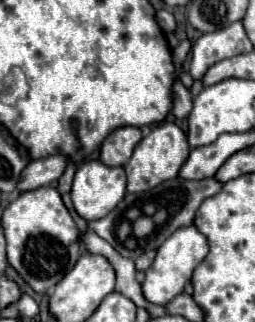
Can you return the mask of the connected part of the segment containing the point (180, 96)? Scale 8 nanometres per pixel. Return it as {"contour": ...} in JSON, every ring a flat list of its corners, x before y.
{"contour":[[174,83,174,107,172,113,176,119,186,119,192,109,192,95,182,83]]}

